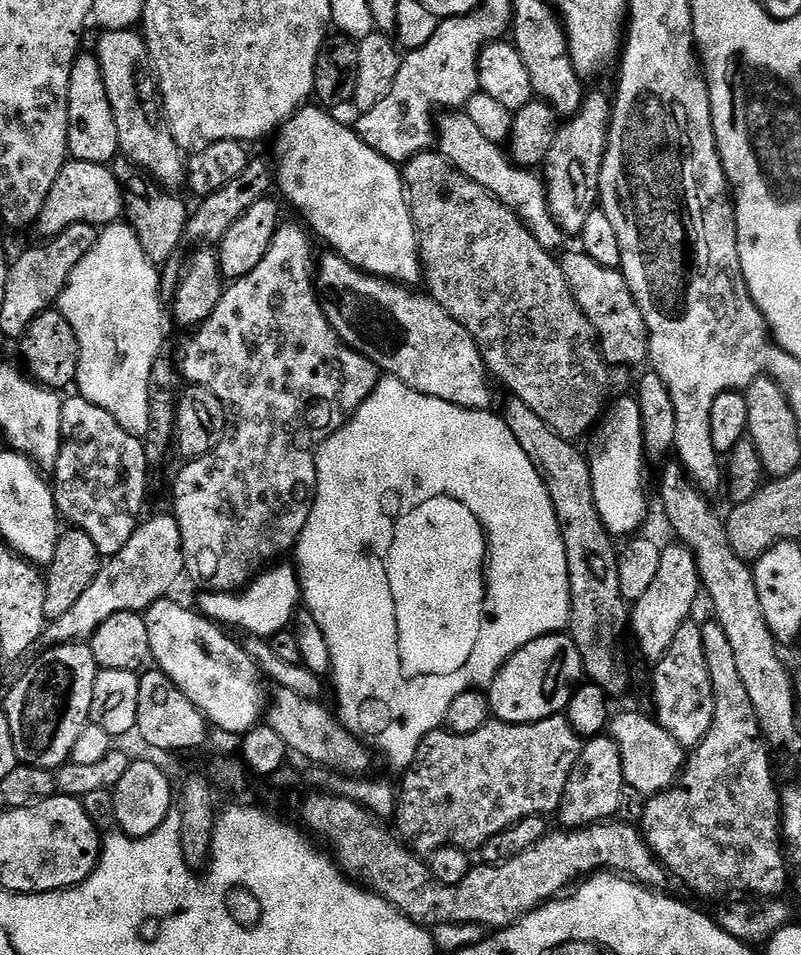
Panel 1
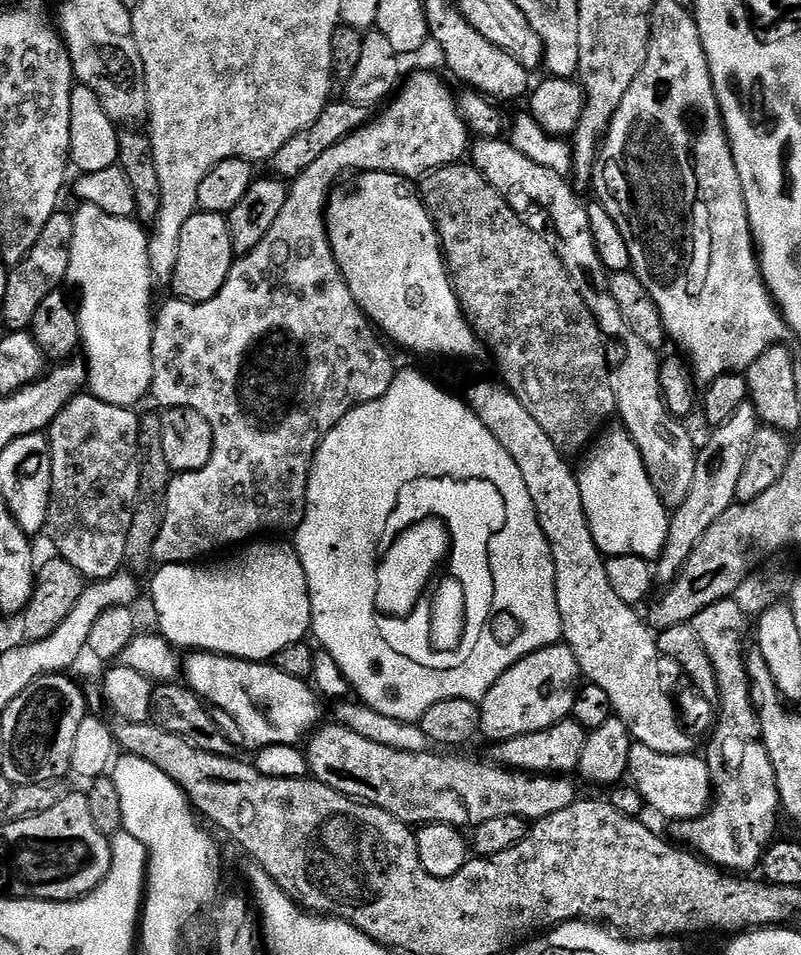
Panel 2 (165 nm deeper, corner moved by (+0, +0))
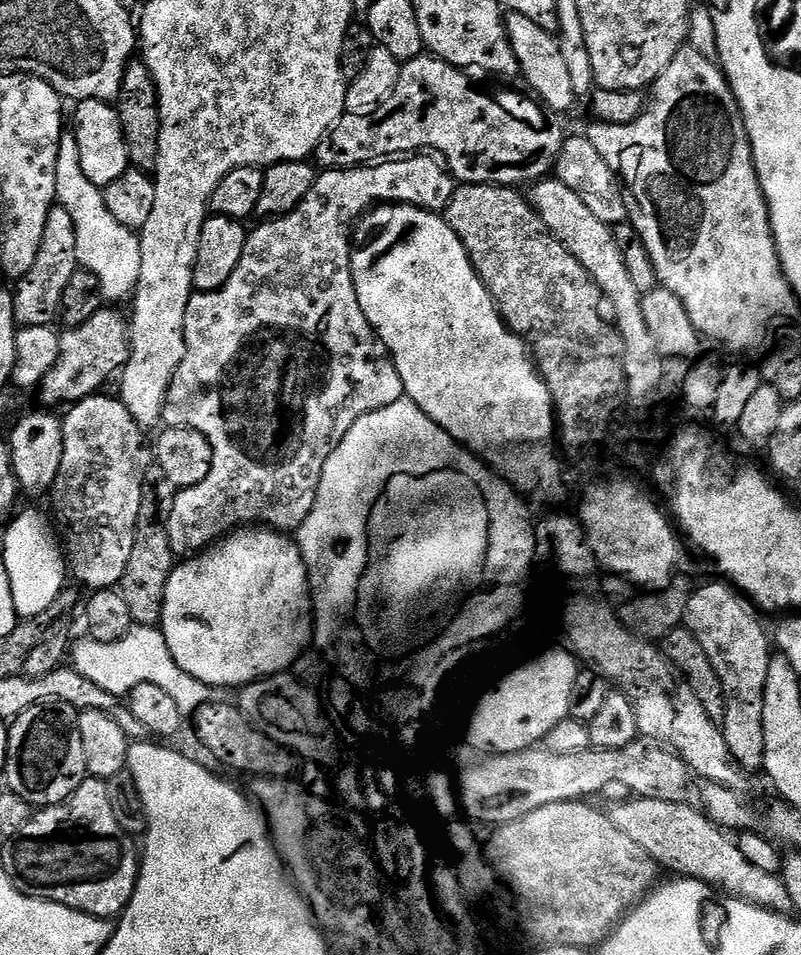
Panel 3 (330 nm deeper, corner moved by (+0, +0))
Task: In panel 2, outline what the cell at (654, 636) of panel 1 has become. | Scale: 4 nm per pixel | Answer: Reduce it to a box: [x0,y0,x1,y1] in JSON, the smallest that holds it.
[654,402,761,582]

